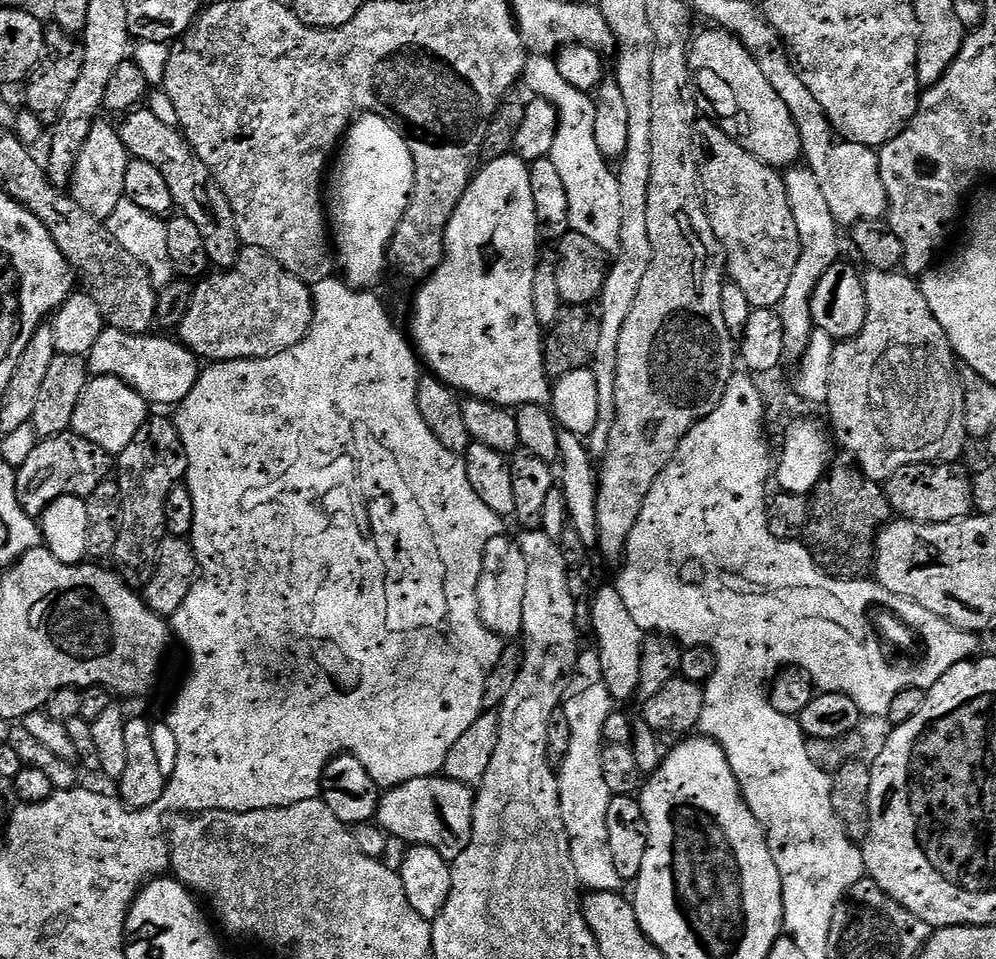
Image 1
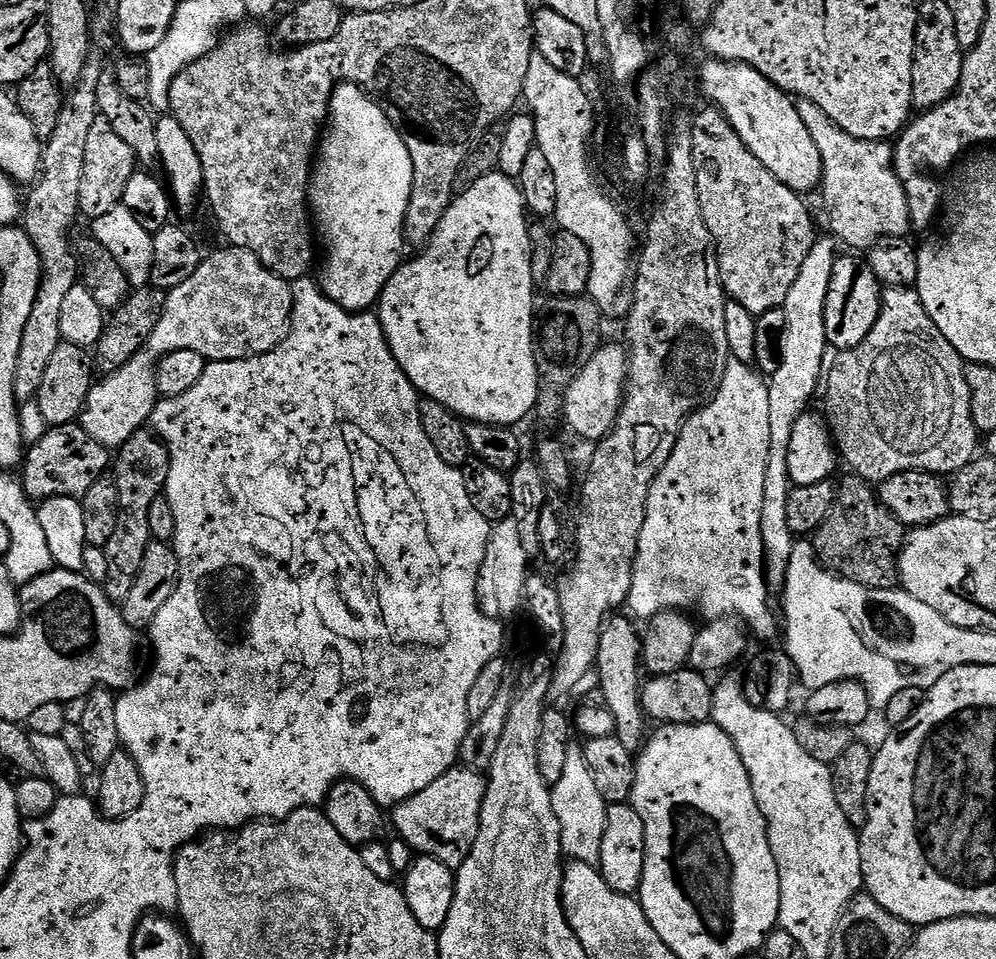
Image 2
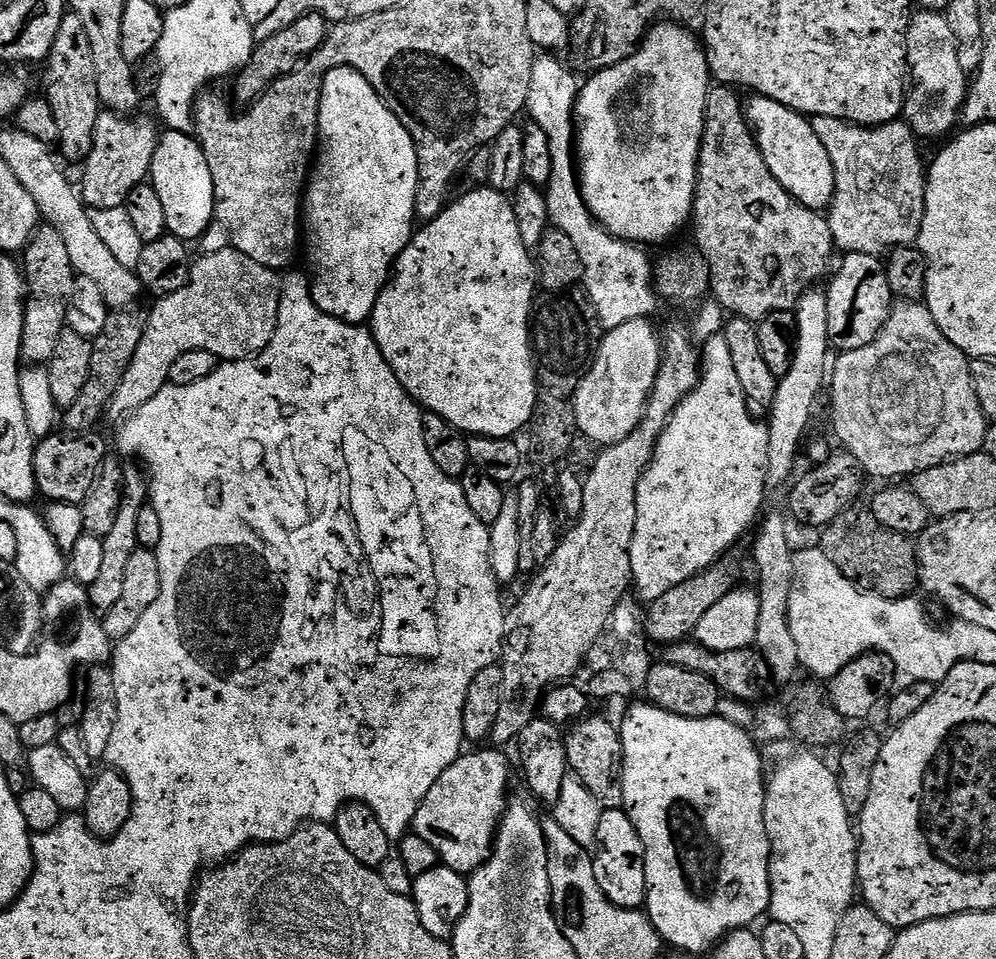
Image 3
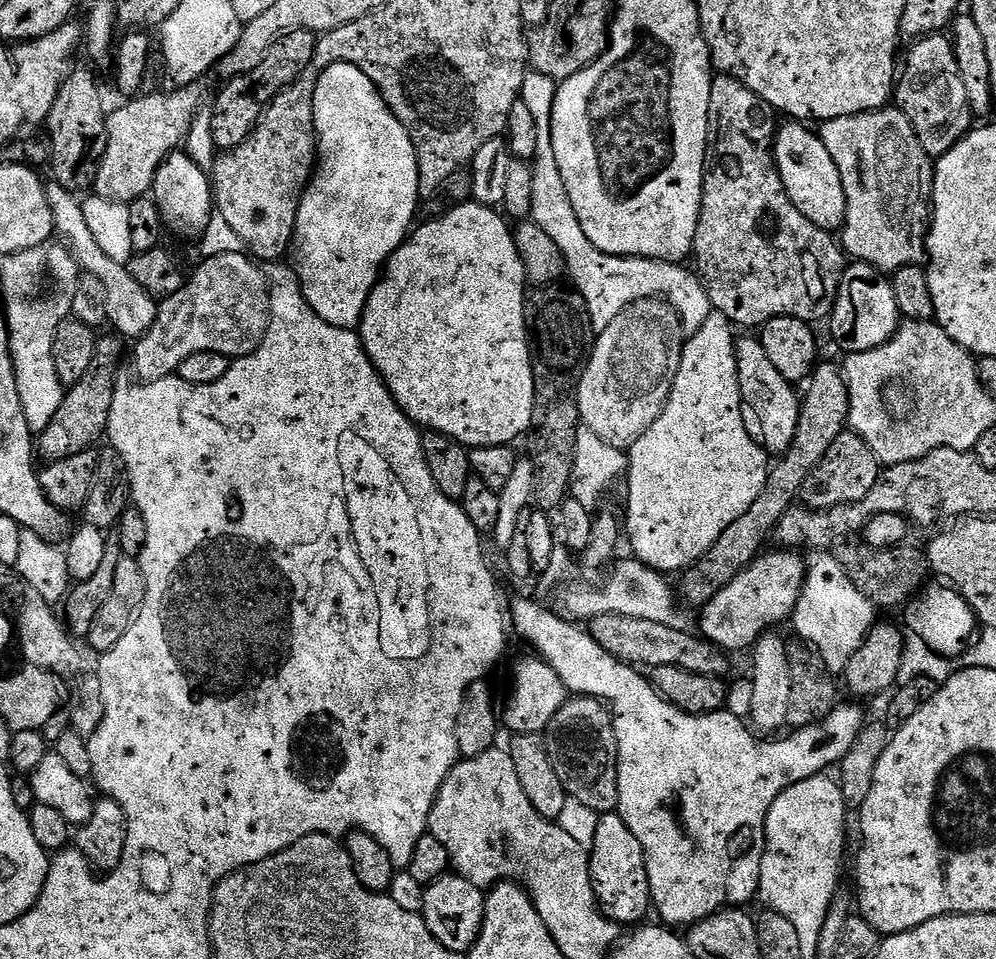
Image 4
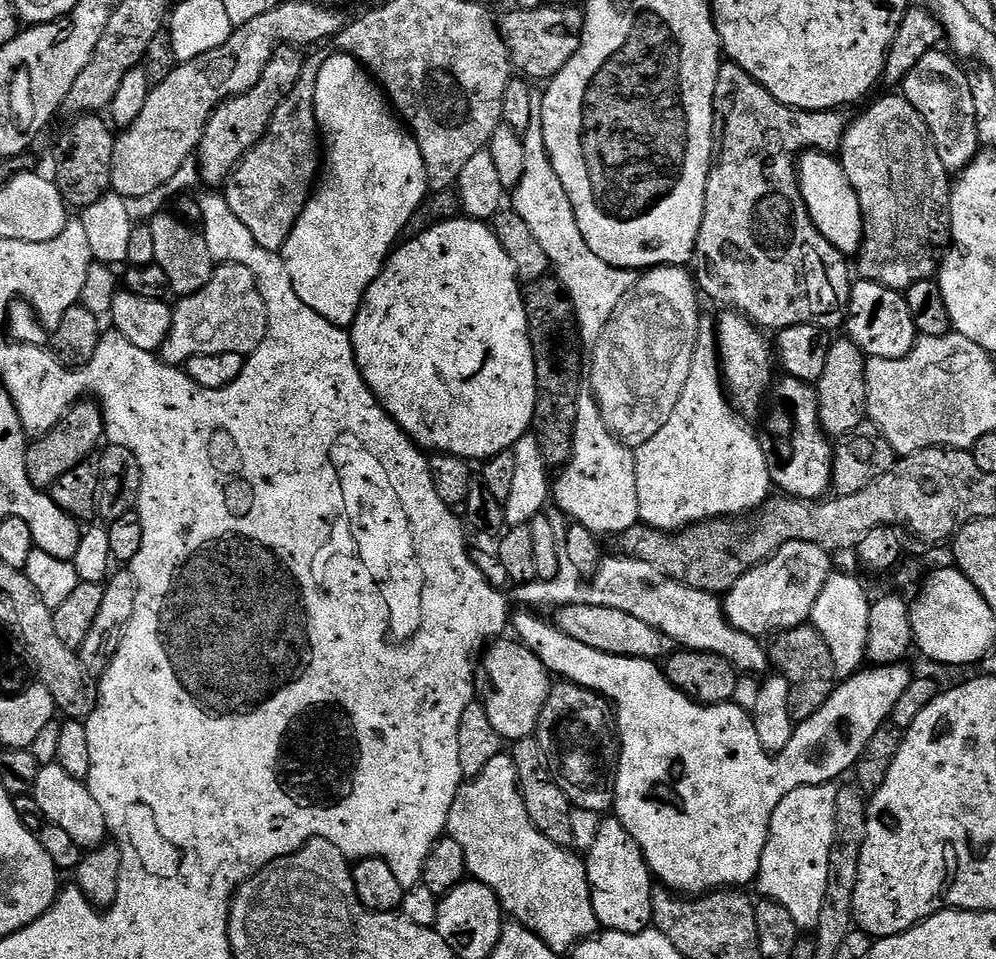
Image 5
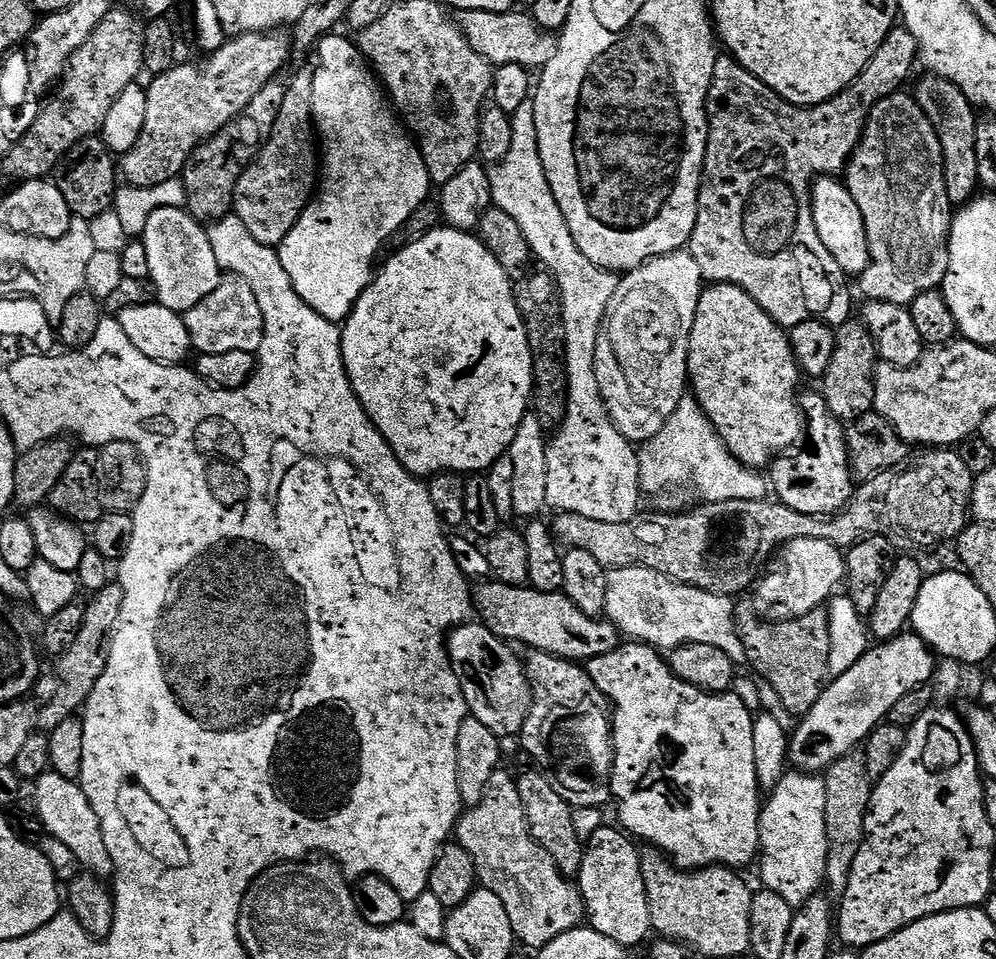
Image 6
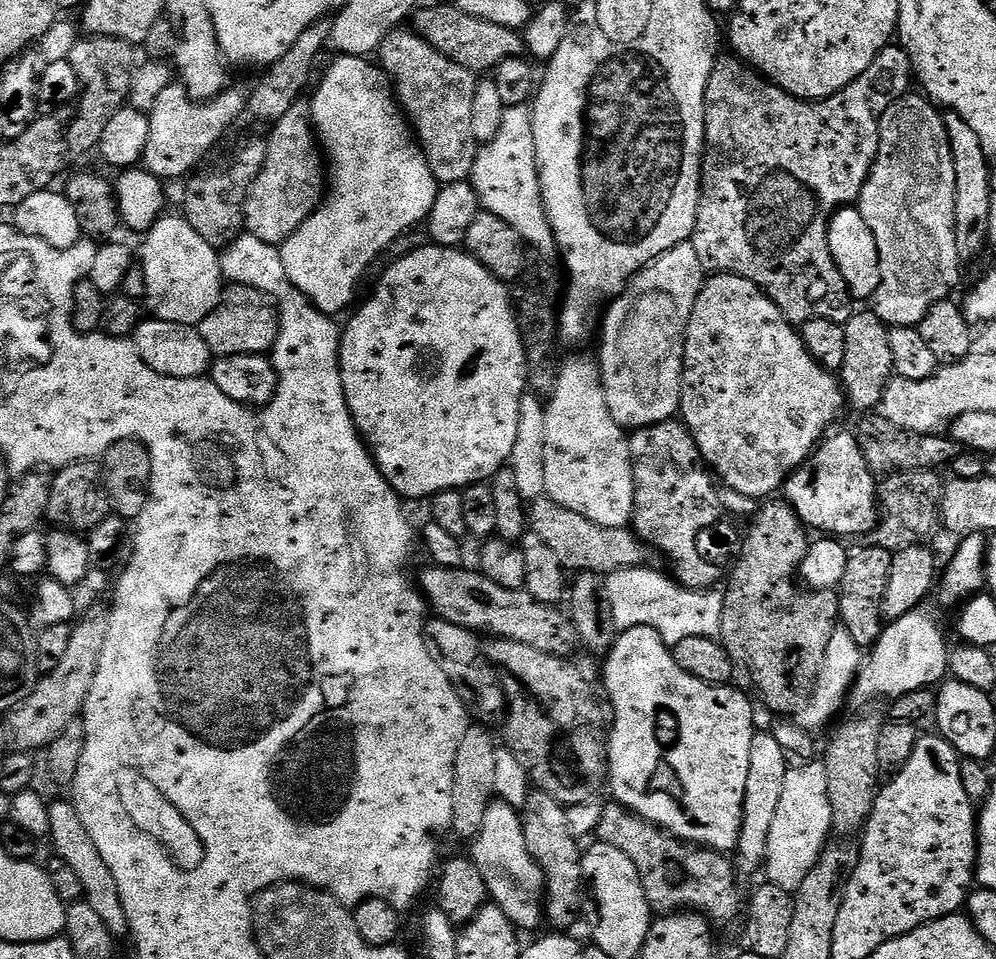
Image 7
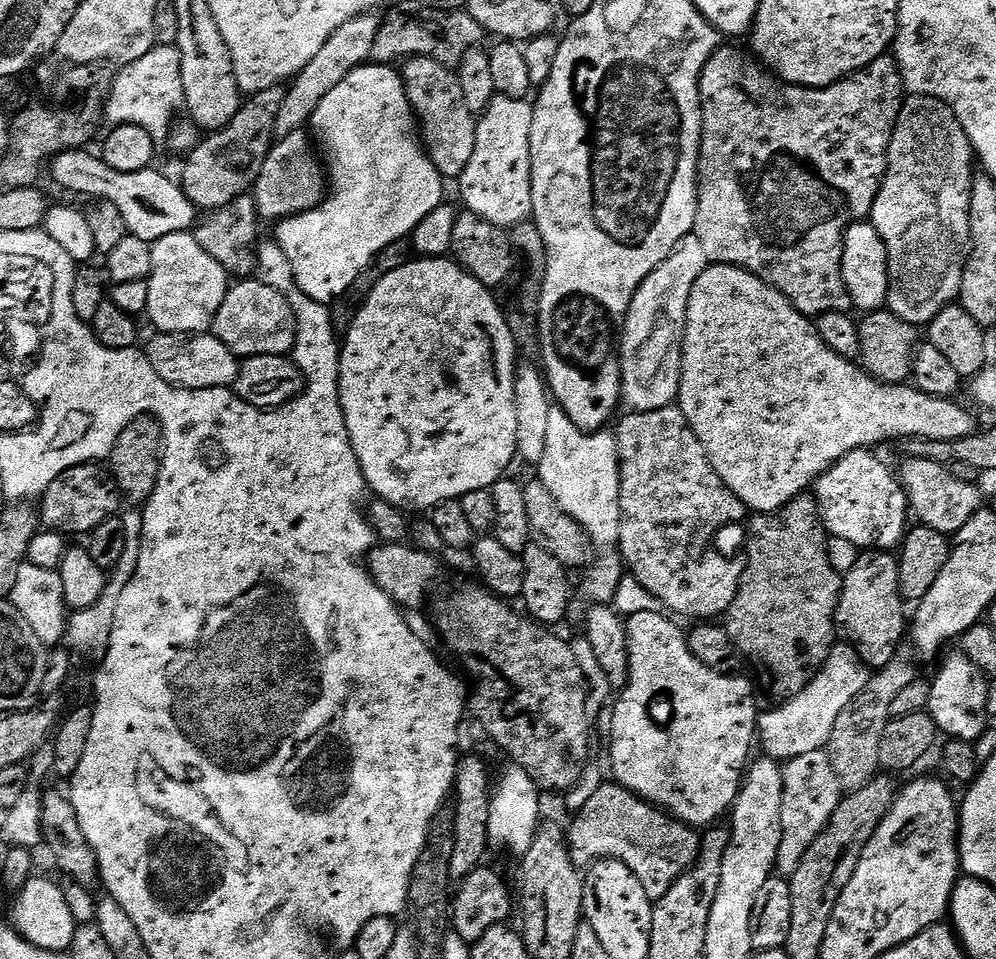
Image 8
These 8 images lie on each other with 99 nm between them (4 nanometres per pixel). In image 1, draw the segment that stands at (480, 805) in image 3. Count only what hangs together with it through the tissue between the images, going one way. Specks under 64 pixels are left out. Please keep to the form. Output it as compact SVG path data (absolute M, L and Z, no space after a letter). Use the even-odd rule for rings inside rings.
M443 775L414 778L387 789L381 795L375 819L389 836L404 839L406 844L425 844L443 856L461 856L470 846L474 826L476 798L469 785L449 780Z

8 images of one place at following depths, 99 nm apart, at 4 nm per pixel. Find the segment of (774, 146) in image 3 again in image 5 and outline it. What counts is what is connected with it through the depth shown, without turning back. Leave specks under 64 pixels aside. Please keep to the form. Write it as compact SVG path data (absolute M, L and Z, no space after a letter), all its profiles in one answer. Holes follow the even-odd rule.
M805 152L799 157L796 166L796 179L800 181L800 193L806 202L806 210L814 226L846 258L852 258L860 251L864 242L864 219L858 194L846 178L846 170L835 155L827 152Z

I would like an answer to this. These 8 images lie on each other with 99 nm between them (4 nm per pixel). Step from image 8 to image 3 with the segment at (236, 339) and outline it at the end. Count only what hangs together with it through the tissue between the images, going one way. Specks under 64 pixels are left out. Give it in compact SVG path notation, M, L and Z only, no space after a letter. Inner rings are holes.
M231 246L218 250L218 254L201 255L192 265L192 277L174 294L157 299L152 313L146 316L142 342L138 342L138 350L134 350L134 362L126 370L126 378L122 378L122 386L114 394L110 405L111 415L127 418L137 412L158 390L169 383L170 366L182 354L190 354L190 350L210 350L217 361L246 360L259 356L268 349L274 338L274 330L278 326L280 313L280 281L275 271L258 262L254 258L246 258L238 249Z

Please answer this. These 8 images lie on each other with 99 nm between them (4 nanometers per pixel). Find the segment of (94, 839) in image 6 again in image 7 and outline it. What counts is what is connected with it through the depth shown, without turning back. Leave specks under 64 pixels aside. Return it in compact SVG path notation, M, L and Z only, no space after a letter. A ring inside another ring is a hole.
M67 799L56 800L48 804L50 828L48 836L56 847L55 855L65 860L66 865L74 870L82 884L84 891L83 900L102 917L106 922L106 930L110 930L113 937L123 937L128 930L126 922L126 910L122 910L122 898L118 894L118 882L114 882L110 866L106 866L105 859L98 852L98 846L94 846L94 838L82 826L82 818L78 818L78 810Z

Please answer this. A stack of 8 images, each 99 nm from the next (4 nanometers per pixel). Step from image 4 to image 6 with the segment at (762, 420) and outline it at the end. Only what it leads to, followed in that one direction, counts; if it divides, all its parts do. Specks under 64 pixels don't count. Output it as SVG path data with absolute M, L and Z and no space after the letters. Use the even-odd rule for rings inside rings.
M801 391L798 399L806 421L808 445L801 452L781 454L772 461L771 491L779 503L790 506L790 510L798 510L798 514L831 516L843 512L852 501L854 491L854 477L848 466L848 447L844 437L845 425L830 410L823 391Z

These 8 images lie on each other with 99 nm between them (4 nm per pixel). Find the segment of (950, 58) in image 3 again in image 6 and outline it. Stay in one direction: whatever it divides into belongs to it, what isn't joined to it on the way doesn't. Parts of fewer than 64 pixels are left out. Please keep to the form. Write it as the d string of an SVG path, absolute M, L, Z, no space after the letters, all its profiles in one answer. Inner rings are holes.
M924 74L920 85L914 89L914 95L918 106L922 106L926 118L930 118L930 122L938 134L938 142L942 142L944 177L950 202L953 206L963 206L977 195L980 188L978 157L974 155L977 109L966 98L966 94L962 94L962 90L958 90L958 86L954 86L954 82L941 76Z

